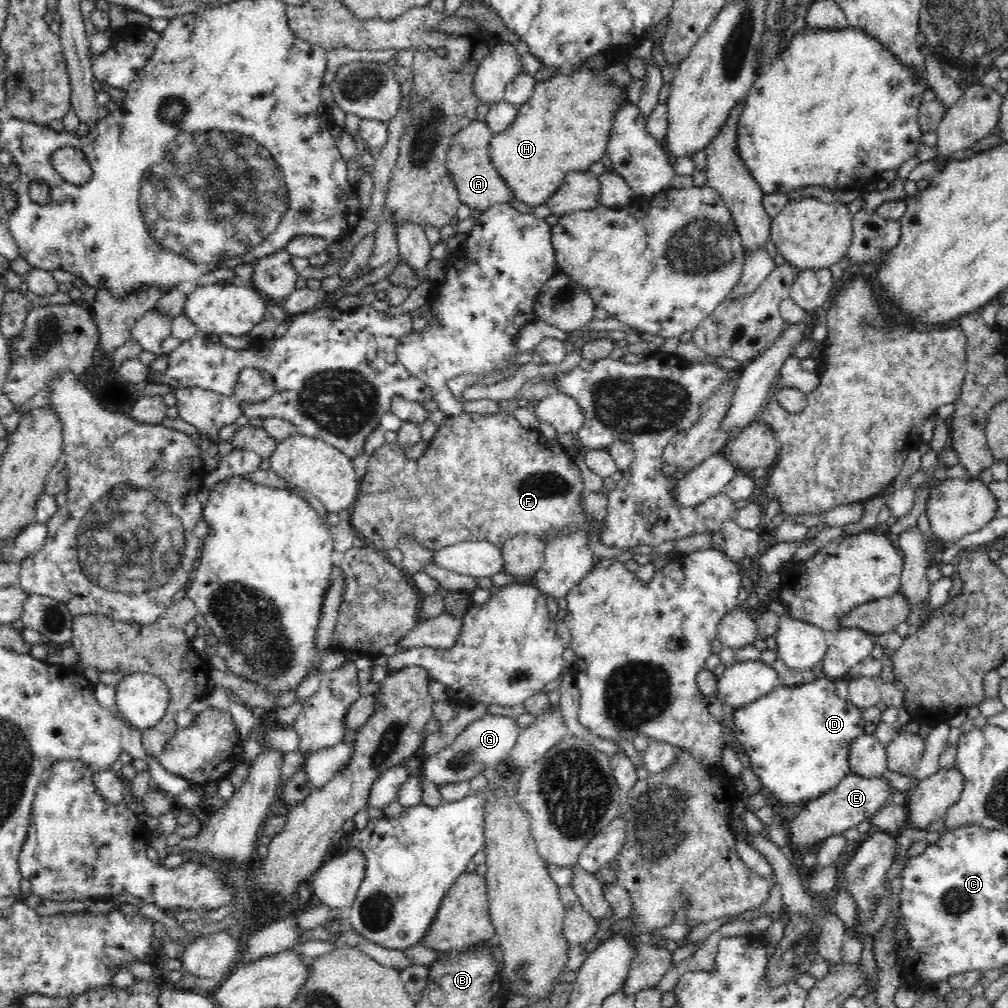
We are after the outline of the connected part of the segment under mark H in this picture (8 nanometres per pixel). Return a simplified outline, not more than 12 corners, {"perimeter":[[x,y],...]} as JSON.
{"perimeter":[[601,69],[546,74],[490,159],[544,205],[606,154],[627,89]]}

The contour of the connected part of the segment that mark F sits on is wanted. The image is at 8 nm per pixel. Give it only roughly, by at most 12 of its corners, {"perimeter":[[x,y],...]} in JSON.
{"perimeter":[[463,410],[371,455],[349,521],[383,553],[584,529],[557,439]]}

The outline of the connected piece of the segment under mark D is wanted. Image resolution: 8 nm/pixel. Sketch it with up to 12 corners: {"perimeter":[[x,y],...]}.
{"perimeter":[[827,677],[734,712],[777,808],[852,773],[863,710]]}

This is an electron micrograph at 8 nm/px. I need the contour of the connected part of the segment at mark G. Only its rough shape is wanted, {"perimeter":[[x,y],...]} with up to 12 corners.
{"perimeter":[[488,713],[428,757],[440,788],[507,765],[516,718]]}

